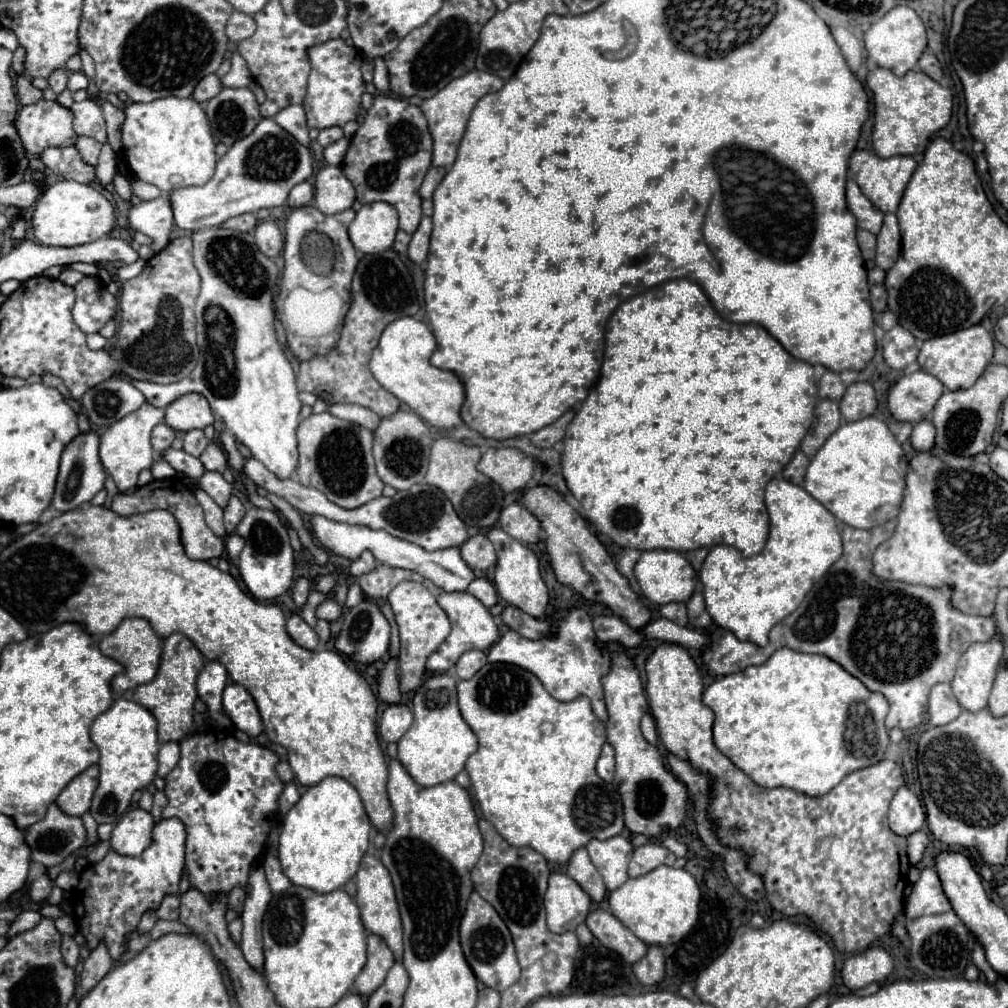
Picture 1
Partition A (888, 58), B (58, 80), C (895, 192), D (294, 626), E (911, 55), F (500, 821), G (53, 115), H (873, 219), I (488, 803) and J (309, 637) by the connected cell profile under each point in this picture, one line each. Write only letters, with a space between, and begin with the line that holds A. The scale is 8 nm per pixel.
A E
B
C
D J
F I
G
H

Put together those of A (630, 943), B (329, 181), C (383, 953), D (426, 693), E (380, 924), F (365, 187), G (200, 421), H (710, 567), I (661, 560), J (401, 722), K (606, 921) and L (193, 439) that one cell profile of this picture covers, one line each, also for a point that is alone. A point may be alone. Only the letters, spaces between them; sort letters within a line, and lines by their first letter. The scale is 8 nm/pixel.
A K
B
C
D
E
F
G
H
I
J
L

